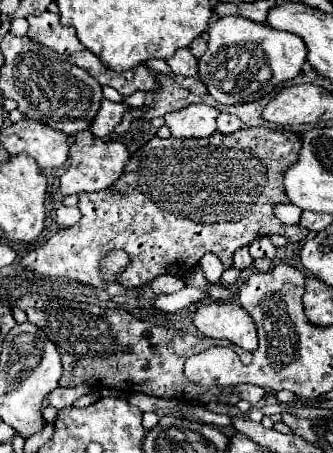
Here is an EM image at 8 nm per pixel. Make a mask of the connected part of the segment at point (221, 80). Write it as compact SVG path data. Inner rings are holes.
M239 16L215 20L207 34L209 48L199 60L199 78L207 86L207 92L225 106L257 102L269 96L275 86L293 80L307 58L307 46L299 36Z

